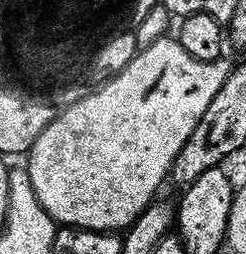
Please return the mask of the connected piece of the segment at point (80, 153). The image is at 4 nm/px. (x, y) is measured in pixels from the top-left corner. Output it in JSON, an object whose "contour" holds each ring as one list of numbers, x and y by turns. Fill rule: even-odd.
{"contour":[[165,36,154,44,150,44,150,48,135,53,133,58,121,70,112,75,103,86,93,90,82,100,61,109,52,123,44,129,42,136,38,136,38,140,34,140,31,150,26,155,26,161,28,161,26,169,30,176,30,184,34,184,34,192,52,221,61,227,74,226,77,230,95,230,97,232,127,230,134,219,157,197,156,189,163,184,164,178,166,182,169,177,174,156,178,156,178,152,186,144,190,132,194,132,198,120,202,120,202,112,206,112,206,104,210,104,210,100,214,100,215,94,218,93,218,88,222,88,230,69,230,62,227,62,226,59,227,57,221,56,209,62,194,60,194,56,190,56,190,52,186,52,186,48,182,48,179,40,172,36]]}

